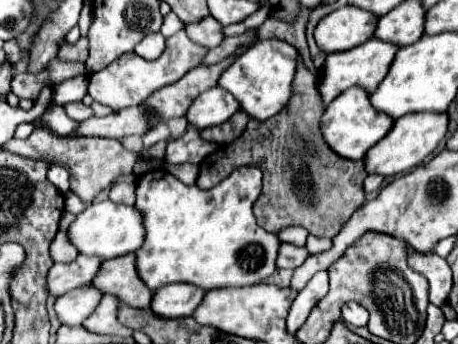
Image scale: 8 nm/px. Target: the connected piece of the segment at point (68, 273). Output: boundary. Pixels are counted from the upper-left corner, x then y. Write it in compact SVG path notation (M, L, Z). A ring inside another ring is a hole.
M78 254L76 260L68 264L54 264L48 274L48 290L54 296L62 296L74 288L90 284L100 268L102 260L98 256Z

